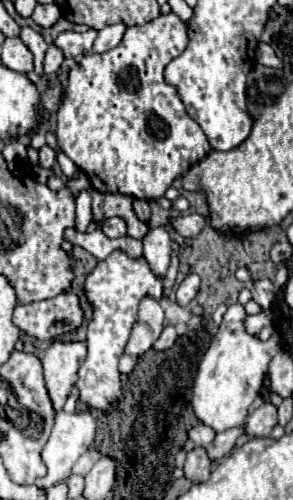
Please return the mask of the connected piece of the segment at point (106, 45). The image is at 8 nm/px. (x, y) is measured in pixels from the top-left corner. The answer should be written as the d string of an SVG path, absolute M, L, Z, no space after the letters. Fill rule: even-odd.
M115 23L115 25L109 25L109 27L101 29L99 31L99 37L93 43L93 51L95 53L105 53L105 51L117 47L121 43L125 31L127 31L127 25L125 23Z

